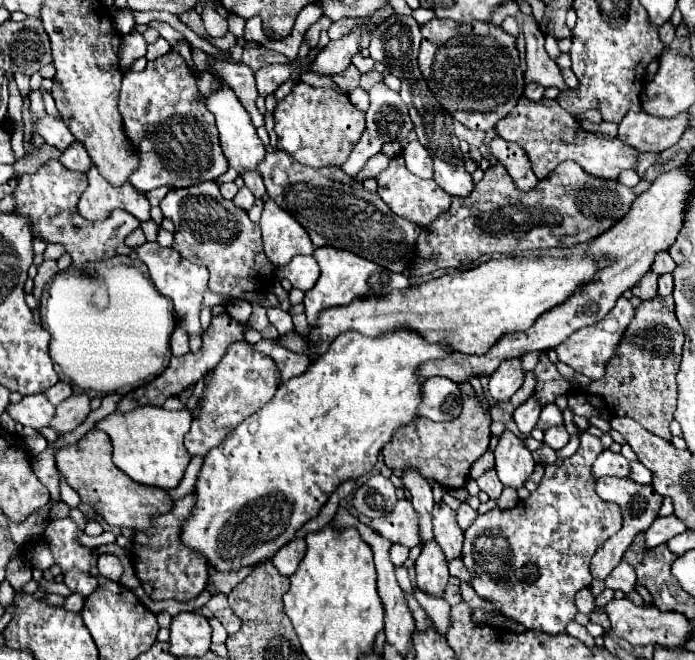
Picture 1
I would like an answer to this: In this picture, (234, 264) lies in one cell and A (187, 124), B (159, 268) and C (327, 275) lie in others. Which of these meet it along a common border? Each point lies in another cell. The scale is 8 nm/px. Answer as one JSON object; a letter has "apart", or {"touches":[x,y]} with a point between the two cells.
{"A":{"touches":[193,185]},"B":{"touches":[193,262]},"C":"apart"}

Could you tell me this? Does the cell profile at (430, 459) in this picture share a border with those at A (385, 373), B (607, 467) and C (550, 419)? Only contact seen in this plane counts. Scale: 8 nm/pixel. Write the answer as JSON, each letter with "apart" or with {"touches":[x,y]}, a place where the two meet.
{"A":{"touches":[397,429]},"B":"apart","C":"apart"}

